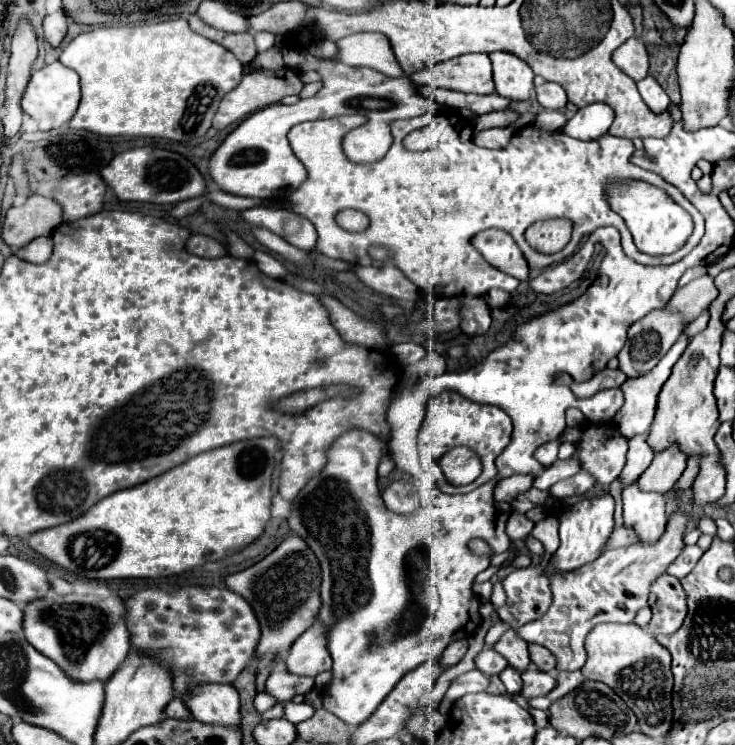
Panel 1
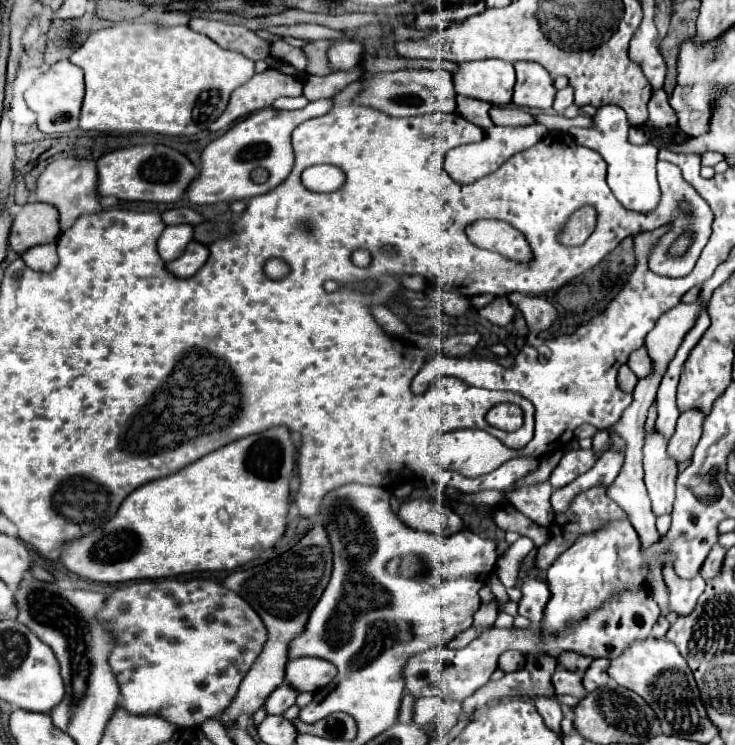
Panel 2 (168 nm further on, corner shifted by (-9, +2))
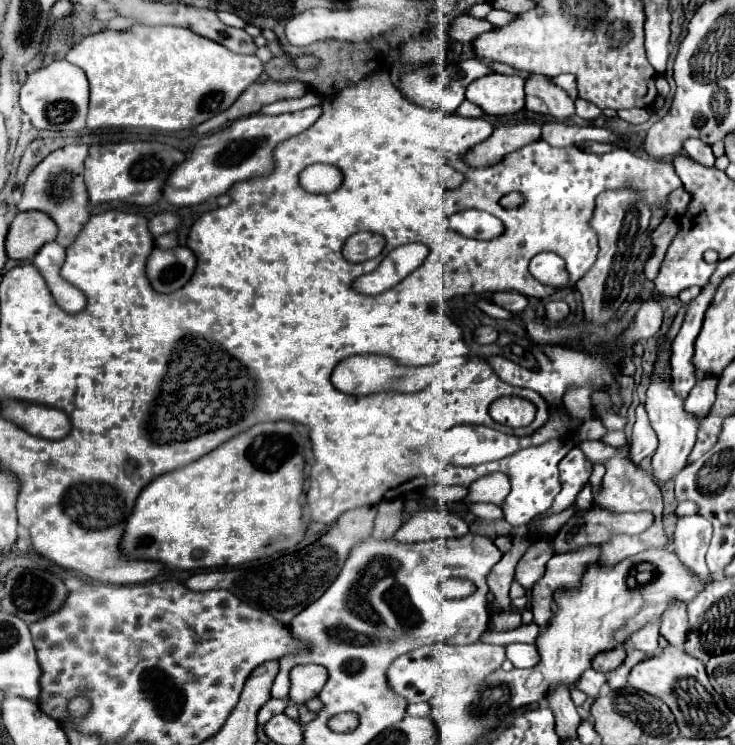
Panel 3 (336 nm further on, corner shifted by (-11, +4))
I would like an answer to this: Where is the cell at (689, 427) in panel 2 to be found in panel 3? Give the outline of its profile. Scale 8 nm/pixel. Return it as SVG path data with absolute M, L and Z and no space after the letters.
M704 375L692 387L692 391L686 397L688 411L696 411L696 415L700 415L700 419L704 419L704 413L708 413L710 407L712 407L712 403L714 403L716 385L718 385L718 377L716 375Z

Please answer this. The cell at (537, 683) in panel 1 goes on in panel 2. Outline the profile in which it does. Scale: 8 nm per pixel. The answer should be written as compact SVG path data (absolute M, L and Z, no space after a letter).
M558 667L552 675L552 687L554 687L554 693L558 695L578 695L578 697L584 697L586 691L580 683L580 675L578 673L570 673L562 667Z

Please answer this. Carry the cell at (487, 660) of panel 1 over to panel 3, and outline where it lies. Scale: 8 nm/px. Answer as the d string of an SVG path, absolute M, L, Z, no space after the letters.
M510 643L506 645L506 657L514 663L514 667L526 669L534 667L540 663L540 653L536 645L526 645L526 643Z

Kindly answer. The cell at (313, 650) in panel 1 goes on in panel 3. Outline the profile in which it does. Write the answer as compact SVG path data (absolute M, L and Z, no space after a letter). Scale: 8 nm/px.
M298 665L292 669L290 673L290 701L296 705L304 705L306 701L314 699L324 683L328 679L328 671L324 671L324 667L320 665Z

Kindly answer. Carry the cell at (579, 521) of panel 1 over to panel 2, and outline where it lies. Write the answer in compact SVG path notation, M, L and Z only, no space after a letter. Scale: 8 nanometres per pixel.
M616 519L602 525L594 533L582 535L566 549L548 569L546 583L550 587L550 601L546 605L546 617L542 629L546 633L558 633L568 621L578 621L586 617L594 607L602 605L612 593L622 589L642 589L646 587L646 573L642 569L640 539L628 519Z

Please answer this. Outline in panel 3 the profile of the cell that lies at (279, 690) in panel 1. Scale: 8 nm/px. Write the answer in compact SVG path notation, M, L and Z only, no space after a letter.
M270 699L270 701L266 701L262 707L260 707L260 711L258 711L258 723L260 725L264 725L270 717L274 717L274 715L278 715L278 713L284 713L284 709L286 709L286 705L288 705L288 699Z

